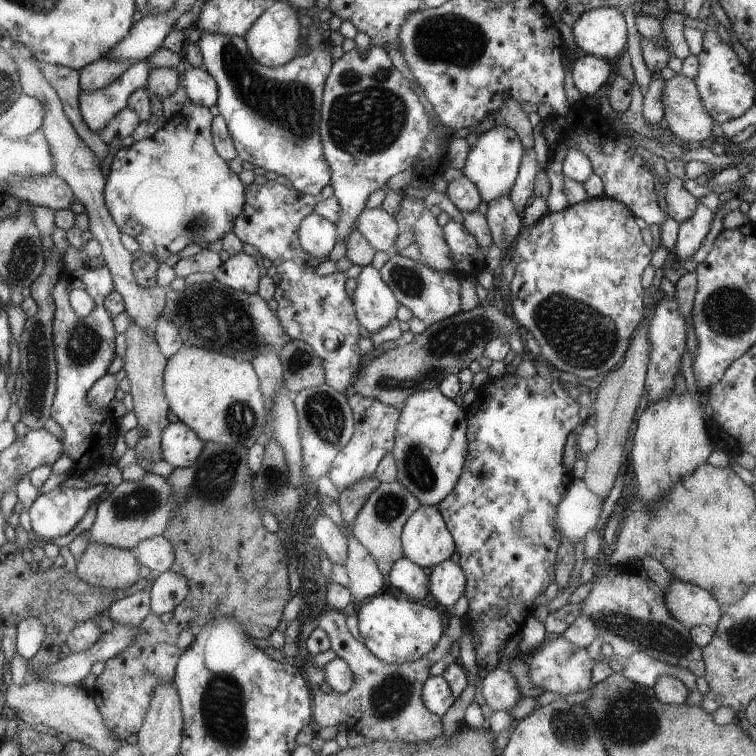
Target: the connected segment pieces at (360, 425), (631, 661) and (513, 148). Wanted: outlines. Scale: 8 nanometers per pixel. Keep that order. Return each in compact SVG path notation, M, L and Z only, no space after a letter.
M361 397L354 407L354 435L338 452L338 456L333 460L331 470L326 474L337 491L349 488L351 484L355 484L355 480L363 480L365 476L369 478L374 474L383 456L394 447L395 424L401 415L400 408L383 404L382 401L373 398Z
M634 652L633 655L622 660L621 665L621 676L627 677L627 680L631 680L635 684L652 687L661 676L673 676L673 678L680 680L689 692L685 703L699 705L702 699L703 695L696 689L696 676L687 670L655 660L655 657L647 656L644 652Z
M493 126L487 132L479 134L475 144L469 148L464 166L461 169L465 175L477 188L481 200L486 204L493 203L494 200L509 196L514 180L517 178L517 168L519 160L522 160L523 148L519 144L518 134L514 129L506 126Z

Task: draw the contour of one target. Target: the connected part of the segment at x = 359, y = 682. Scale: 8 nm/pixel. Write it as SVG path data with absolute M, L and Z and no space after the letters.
M324 606L316 619L317 628L326 632L330 640L330 650L347 662L353 674L353 686L347 692L315 692L313 723L316 728L339 726L340 722L346 722L346 730L365 736L367 742L378 740L419 744L441 735L440 716L432 713L422 701L422 686L430 676L426 657L411 662L383 662L366 645L351 636L345 626L346 617L341 612Z

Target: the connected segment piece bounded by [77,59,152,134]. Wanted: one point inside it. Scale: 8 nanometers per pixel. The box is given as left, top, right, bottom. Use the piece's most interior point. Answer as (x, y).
(97, 108)

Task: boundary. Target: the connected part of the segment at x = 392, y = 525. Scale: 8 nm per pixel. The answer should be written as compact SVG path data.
M396 480L380 483L367 497L352 522L351 531L355 540L367 550L369 556L375 560L379 572L386 577L394 563L403 555L401 534L407 518L417 511L421 505L416 497L409 494L405 486Z

